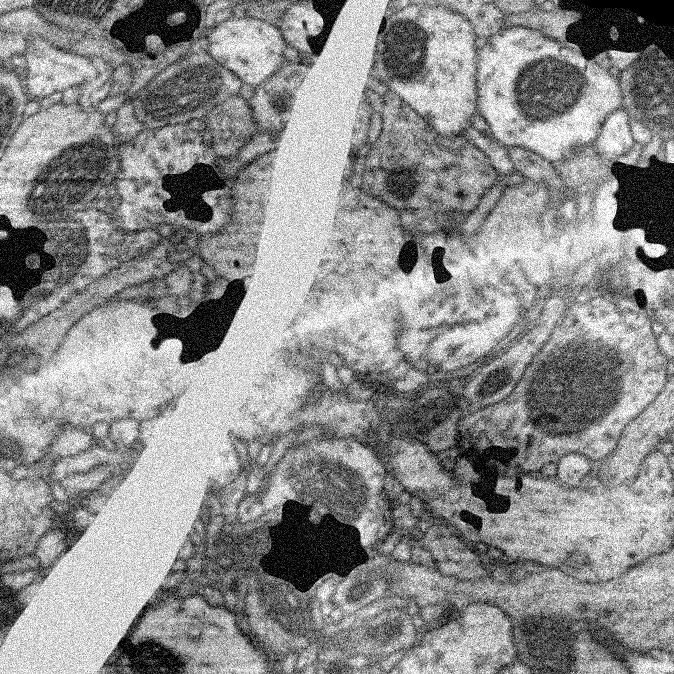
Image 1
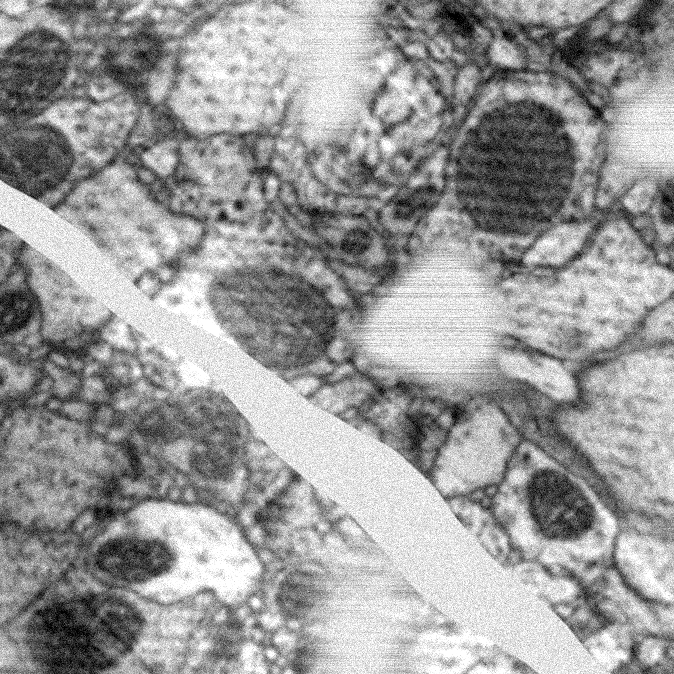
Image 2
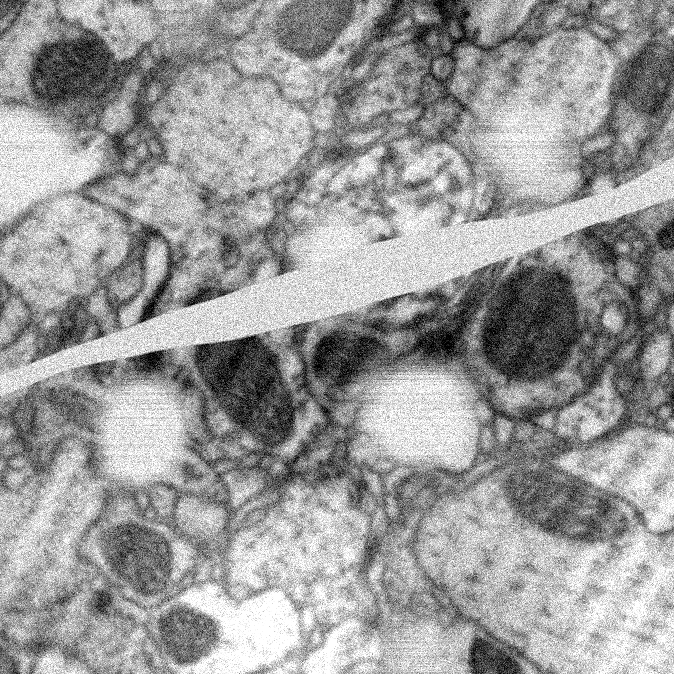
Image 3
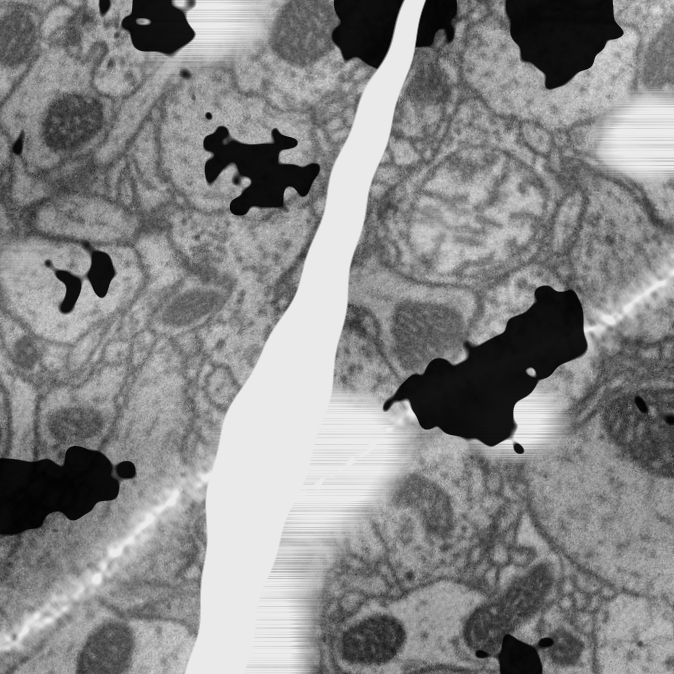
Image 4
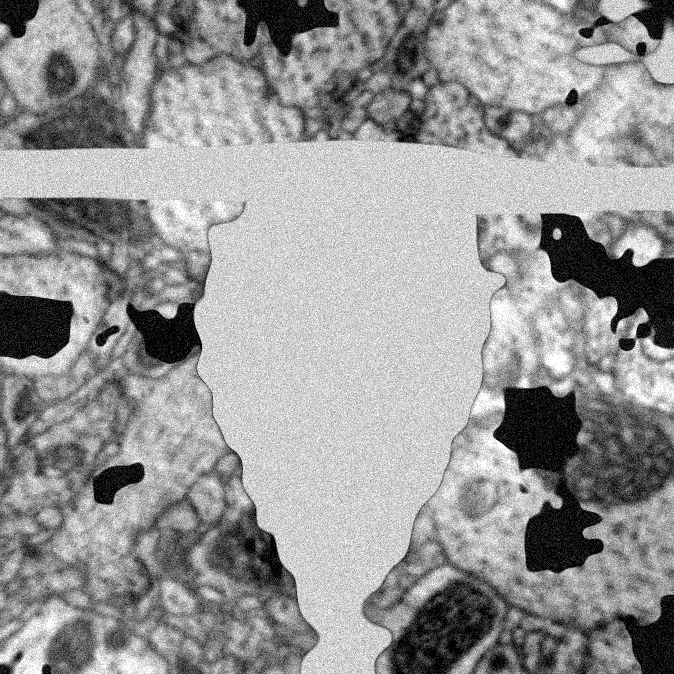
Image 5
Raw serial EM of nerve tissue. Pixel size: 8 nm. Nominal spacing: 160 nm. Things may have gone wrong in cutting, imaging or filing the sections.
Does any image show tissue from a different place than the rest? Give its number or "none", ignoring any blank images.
none

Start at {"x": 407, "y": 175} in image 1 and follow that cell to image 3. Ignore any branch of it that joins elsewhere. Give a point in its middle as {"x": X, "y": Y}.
{"x": 394, "y": 84}

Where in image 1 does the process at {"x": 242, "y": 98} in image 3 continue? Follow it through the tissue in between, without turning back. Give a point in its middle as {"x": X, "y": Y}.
{"x": 342, "y": 238}

